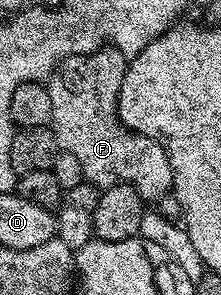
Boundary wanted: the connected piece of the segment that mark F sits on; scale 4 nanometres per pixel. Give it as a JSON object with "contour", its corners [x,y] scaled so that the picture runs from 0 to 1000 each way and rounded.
{"contour":[[[484,149],[457,169],[416,169],[398,183],[321,183],[271,210],[222,268],[213,308],[240,339],[240,393],[226,431],[267,478],[271,508],[330,515],[367,553],[380,607],[434,637],[480,637],[529,624],[584,624],[643,664],[652,688],[701,692],[724,671],[778,654],[783,583],[747,515],[683,468],[647,454],[602,454],[538,410],[538,315],[548,271],[575,241],[579,200]]]}

